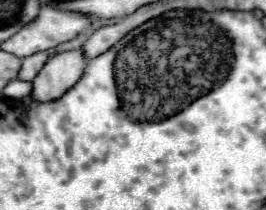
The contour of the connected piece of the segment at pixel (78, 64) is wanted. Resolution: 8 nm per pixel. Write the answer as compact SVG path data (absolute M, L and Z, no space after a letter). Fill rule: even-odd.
M80 49L56 53L34 79L34 101L60 99L84 73L86 57Z

